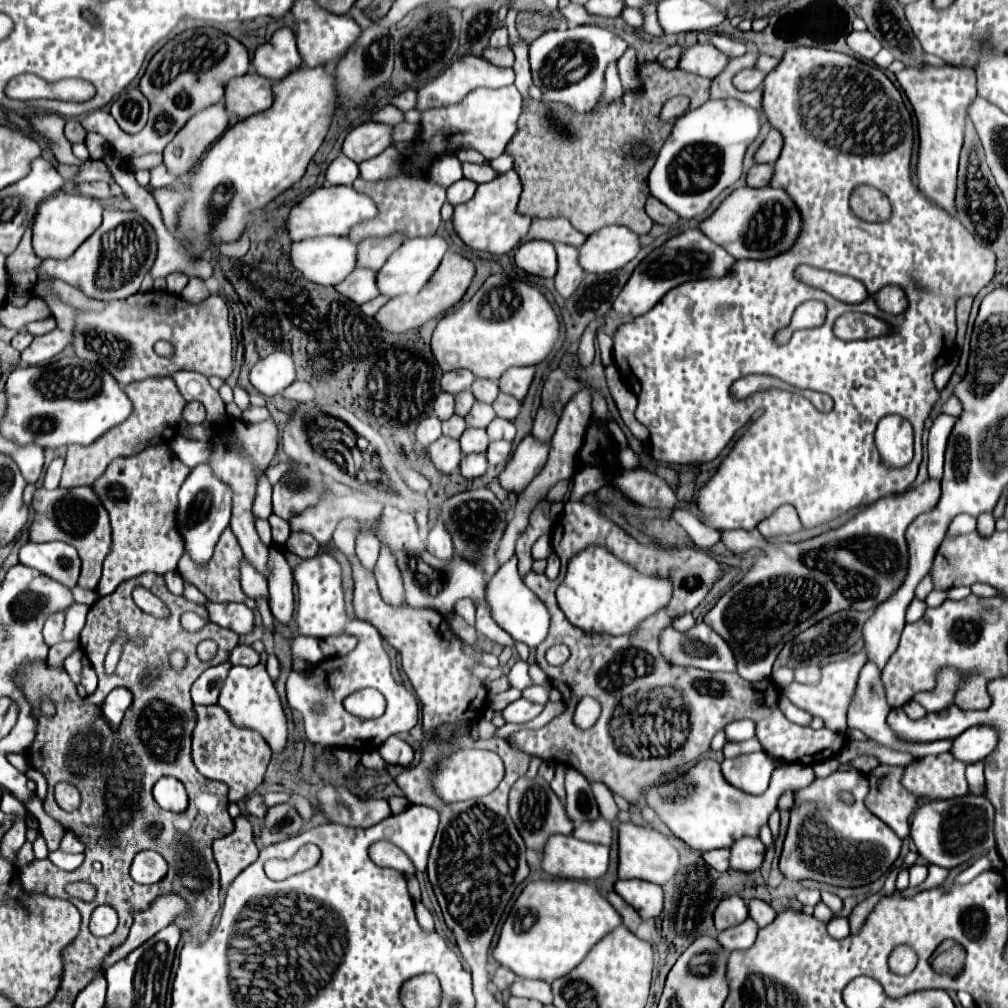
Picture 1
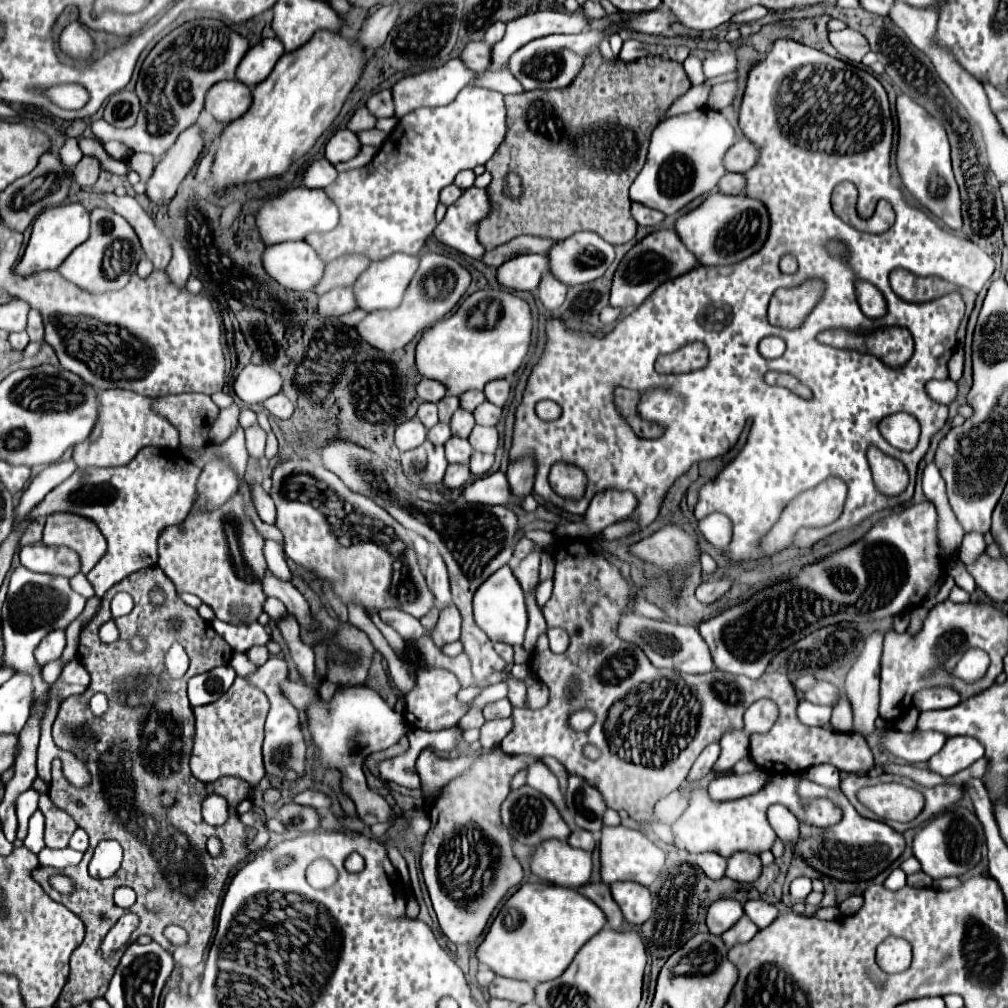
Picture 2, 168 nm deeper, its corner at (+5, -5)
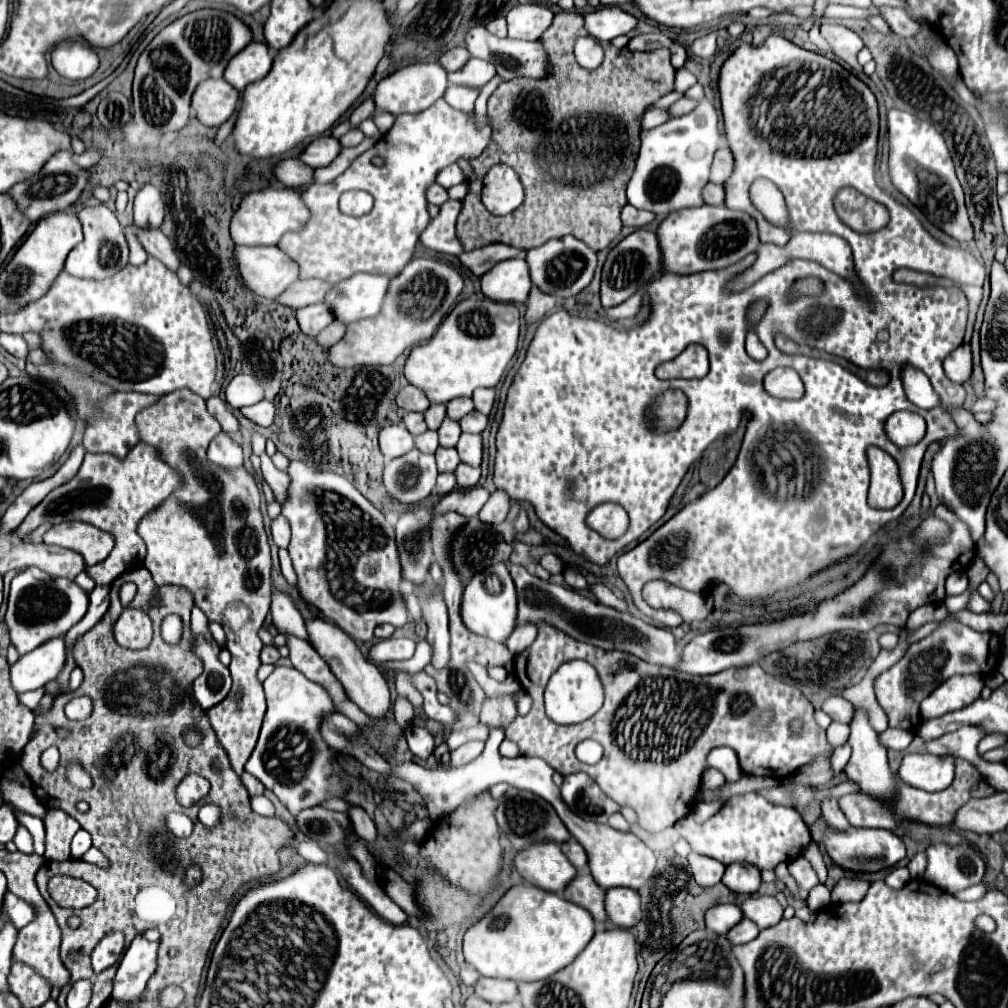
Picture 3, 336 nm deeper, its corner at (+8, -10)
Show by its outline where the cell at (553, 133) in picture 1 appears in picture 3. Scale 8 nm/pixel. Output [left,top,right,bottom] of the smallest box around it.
[457,11,675,251]

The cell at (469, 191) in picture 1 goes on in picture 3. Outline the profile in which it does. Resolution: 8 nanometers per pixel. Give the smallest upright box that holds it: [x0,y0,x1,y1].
[427,185,449,207]

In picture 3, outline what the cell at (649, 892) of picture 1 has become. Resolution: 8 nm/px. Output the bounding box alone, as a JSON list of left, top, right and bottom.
[605,887,641,929]

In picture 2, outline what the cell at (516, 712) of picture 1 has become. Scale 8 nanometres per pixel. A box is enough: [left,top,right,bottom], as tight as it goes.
[480,718,512,750]

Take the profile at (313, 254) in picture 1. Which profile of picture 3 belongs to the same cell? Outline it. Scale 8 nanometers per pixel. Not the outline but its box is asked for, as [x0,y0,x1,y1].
[235,247,299,299]

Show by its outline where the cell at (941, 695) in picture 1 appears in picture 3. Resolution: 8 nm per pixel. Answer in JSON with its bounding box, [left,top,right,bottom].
[921,675,985,717]

